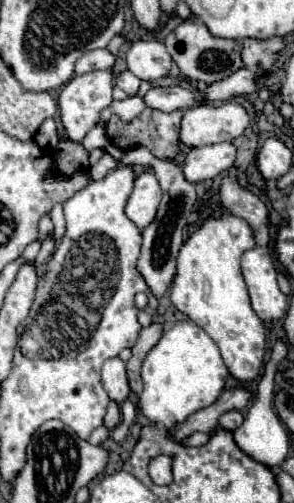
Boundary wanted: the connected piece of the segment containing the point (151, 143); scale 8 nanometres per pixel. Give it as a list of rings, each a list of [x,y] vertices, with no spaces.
[[[145,108],[131,122],[123,122],[119,116],[113,116],[107,124],[107,134],[123,150],[133,148],[133,146],[145,146],[145,148],[151,150],[153,156],[157,156],[161,160],[173,160],[181,154],[181,140],[179,140],[181,118],[183,118],[183,110],[175,110],[175,112],[165,114],[165,112],[159,112],[159,110]]]

